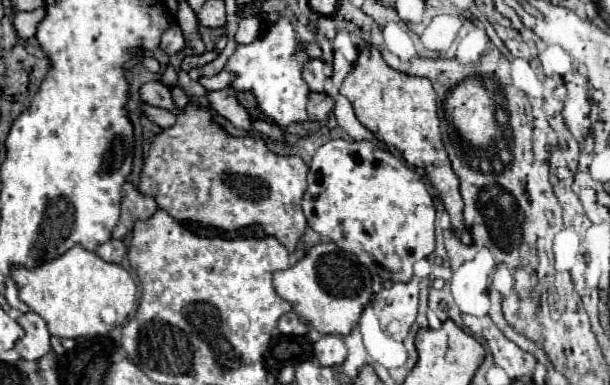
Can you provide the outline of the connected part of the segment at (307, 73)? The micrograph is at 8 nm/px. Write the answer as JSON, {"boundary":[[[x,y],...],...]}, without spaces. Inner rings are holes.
{"boundary":[[[307,59],[303,65],[303,79],[311,91],[325,91],[325,63],[321,59]]]}

